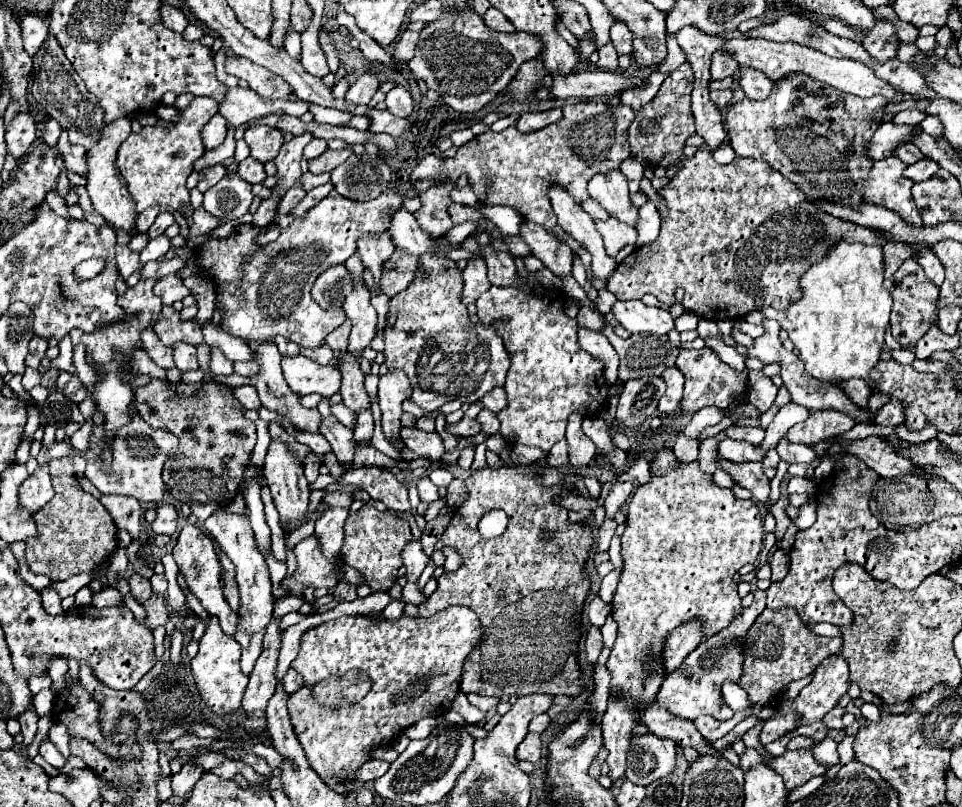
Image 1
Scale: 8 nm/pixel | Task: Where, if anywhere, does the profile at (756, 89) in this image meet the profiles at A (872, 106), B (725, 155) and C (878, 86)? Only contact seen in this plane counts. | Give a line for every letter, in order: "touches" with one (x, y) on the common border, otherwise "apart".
A: touches (765, 98)
B: apart
C: touches (760, 72)

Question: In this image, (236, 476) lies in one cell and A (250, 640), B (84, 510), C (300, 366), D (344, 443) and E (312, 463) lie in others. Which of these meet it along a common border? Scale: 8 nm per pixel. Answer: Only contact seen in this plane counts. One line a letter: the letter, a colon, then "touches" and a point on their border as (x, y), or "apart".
A: touches (209, 516)
B: apart
C: apart
D: apart
E: apart

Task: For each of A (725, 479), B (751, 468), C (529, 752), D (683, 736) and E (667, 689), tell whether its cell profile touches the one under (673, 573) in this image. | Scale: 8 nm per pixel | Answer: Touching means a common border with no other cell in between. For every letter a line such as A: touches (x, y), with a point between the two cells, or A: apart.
A: touches (719, 485)
B: touches (757, 502)
C: apart
D: touches (644, 707)
E: touches (725, 626)

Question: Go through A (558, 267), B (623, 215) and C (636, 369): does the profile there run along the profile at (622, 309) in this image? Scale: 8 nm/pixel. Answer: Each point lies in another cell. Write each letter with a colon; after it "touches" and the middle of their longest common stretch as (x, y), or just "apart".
A: apart
B: apart
C: touches (649, 333)

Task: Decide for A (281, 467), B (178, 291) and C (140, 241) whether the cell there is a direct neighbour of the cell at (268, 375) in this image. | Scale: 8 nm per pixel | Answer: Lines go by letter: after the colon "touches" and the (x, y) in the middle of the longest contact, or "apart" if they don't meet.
A: apart
B: apart
C: apart

